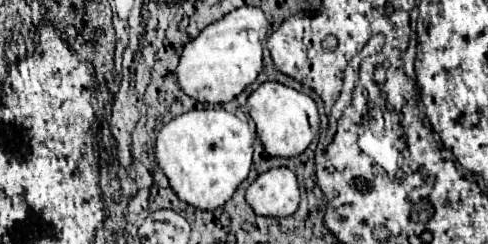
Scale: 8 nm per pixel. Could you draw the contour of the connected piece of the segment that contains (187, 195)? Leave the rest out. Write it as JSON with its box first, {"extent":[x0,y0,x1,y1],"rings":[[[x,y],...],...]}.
{"extent":[155,107,253,211],"rings":[[[223,107],[193,109],[169,121],[157,133],[155,157],[171,189],[181,201],[203,211],[217,209],[233,197],[239,183],[245,181],[251,171],[251,155],[253,135],[249,125]]]}

